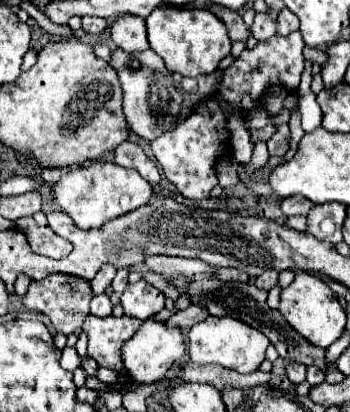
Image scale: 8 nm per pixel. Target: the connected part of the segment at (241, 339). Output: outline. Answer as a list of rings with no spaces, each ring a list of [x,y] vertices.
[[[207,317],[201,323],[193,325],[189,331],[189,355],[193,363],[213,363],[227,369],[235,369],[239,373],[255,371],[265,359],[265,349],[269,339],[257,331],[255,327],[247,327],[233,317]]]

